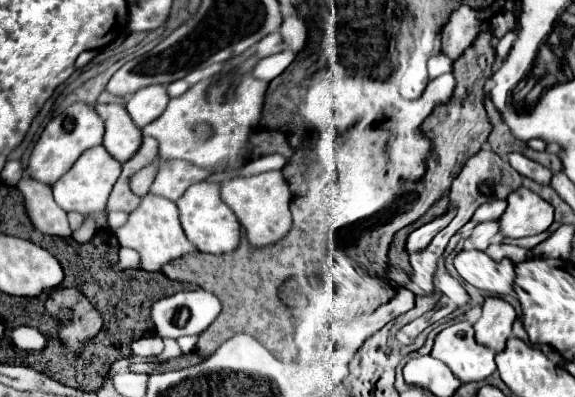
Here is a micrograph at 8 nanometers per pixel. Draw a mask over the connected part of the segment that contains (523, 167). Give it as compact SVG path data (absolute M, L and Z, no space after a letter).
M510 152L508 154L508 162L510 166L514 166L514 170L518 170L522 176L538 182L538 184L550 184L552 180L552 172L548 168L544 168L542 164L518 154L518 152Z

